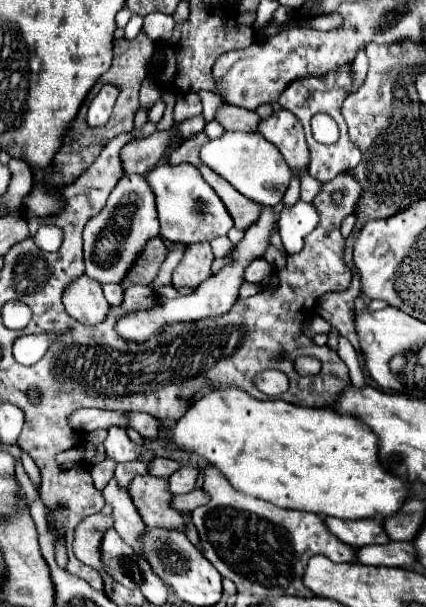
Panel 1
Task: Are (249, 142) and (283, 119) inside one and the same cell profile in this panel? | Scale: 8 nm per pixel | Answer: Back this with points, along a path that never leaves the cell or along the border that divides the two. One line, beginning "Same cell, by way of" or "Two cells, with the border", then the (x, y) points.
Two cells, with the border (256, 132), (261, 133), (267, 141), (271, 141), (279, 149), (280, 154), (284, 157), (284, 162), (287, 162), (291, 170)

